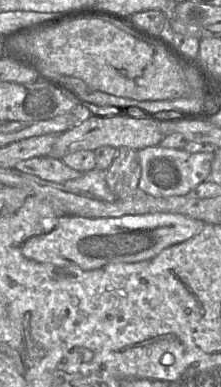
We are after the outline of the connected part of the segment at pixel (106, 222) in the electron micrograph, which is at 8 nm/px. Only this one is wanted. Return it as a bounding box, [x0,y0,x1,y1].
[22,213,205,271]

